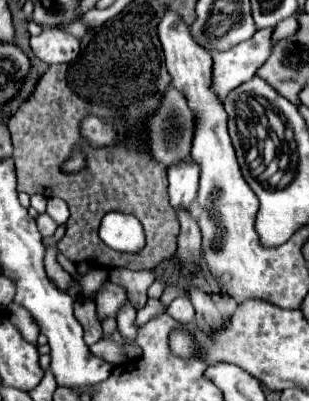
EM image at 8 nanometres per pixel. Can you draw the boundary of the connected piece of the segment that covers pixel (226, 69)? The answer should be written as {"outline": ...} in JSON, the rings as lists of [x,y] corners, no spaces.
{"outline":[[[261,28],[251,40],[227,52],[213,52],[213,90],[223,100],[233,88],[251,80],[257,68],[269,58],[273,28]]]}

